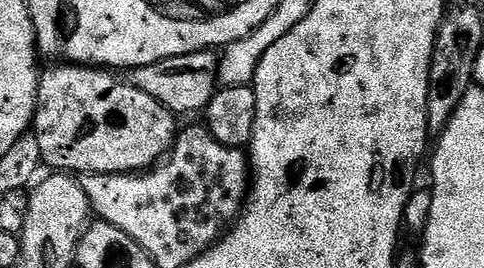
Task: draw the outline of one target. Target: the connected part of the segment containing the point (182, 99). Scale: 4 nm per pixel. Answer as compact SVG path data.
M215 50L195 51L185 55L166 57L157 63L145 67L137 67L131 72L131 86L142 89L142 93L150 93L154 101L158 101L166 110L177 117L192 115L195 111L203 112L213 95L218 90L220 60Z

